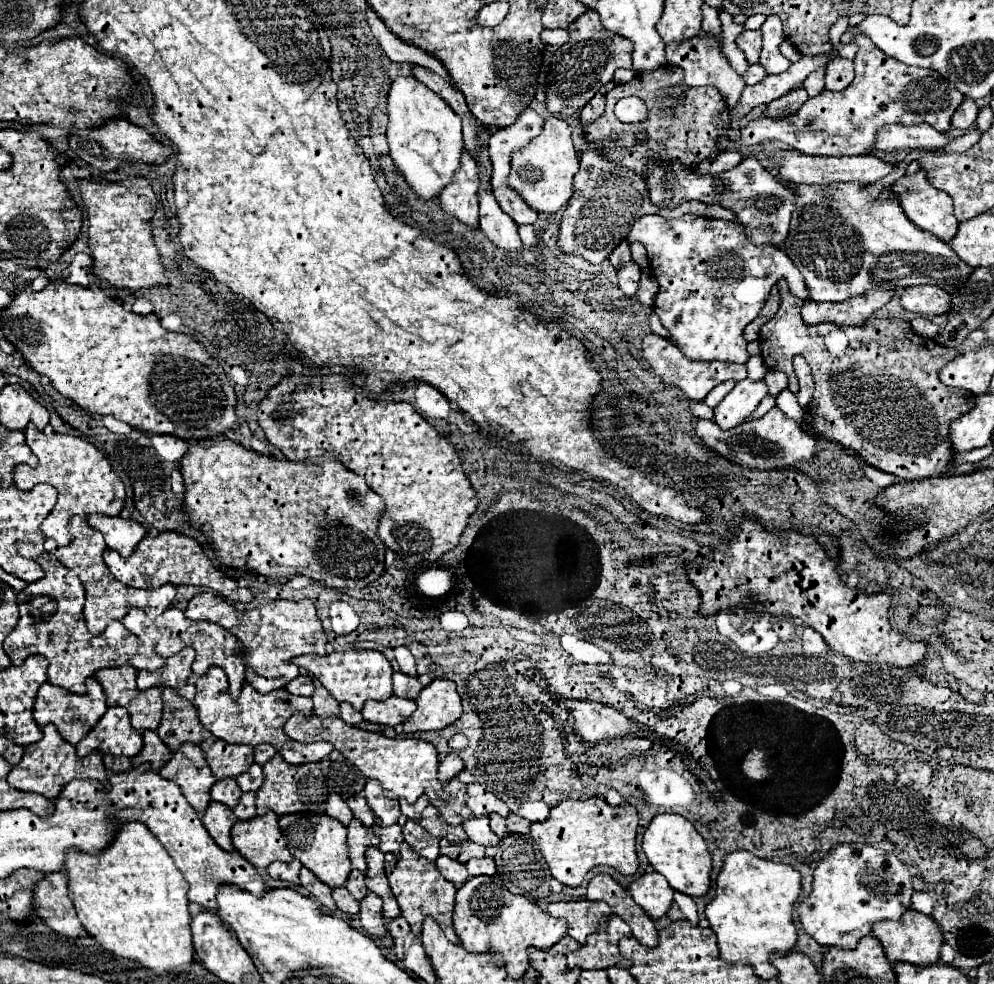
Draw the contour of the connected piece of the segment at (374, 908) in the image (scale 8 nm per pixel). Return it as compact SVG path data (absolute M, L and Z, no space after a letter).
M368 893L368 897L360 901L360 921L362 921L362 929L368 935L374 935L378 939L386 935L386 925L382 917L382 901L374 893Z

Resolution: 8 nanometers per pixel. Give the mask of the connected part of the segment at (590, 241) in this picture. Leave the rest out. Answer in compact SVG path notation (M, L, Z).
M586 145L586 151L580 159L580 171L574 179L574 195L562 215L558 245L562 251L578 253L590 263L602 263L628 237L632 225L640 217L658 211L666 219L676 219L684 213L696 213L704 217L706 205L700 201L686 201L676 209L660 209L650 203L644 179L640 175L636 175L628 167L622 167L618 161L600 157L596 147Z

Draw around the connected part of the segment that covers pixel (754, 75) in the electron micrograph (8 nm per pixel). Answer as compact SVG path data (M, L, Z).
M760 63L750 65L750 69L742 75L742 79L744 79L744 83L746 83L746 85L754 85L754 83L762 81L764 77L766 77L766 71L764 71L764 67L762 67Z

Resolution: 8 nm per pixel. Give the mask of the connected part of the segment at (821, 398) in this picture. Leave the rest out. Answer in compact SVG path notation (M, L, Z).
M784 279L778 281L778 289L782 303L772 321L768 321L760 331L760 349L764 365L768 369L778 369L788 375L790 391L794 395L798 393L798 381L792 373L792 359L796 355L802 355L812 367L816 391L806 409L804 431L812 437L822 437L840 443L842 447L854 451L868 465L886 473L894 473L896 477L906 481L948 475L954 467L954 449L948 441L948 425L958 415L974 407L972 393L964 389L946 387L938 379L938 371L956 357L956 349L938 345L934 339L918 337L904 319L872 319L864 325L842 329L836 325L808 327L804 325L800 315L800 307L804 301L788 291L788 283Z

